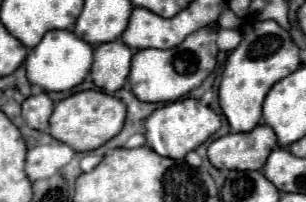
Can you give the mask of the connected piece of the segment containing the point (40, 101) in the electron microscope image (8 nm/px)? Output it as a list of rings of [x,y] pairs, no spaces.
[[[44,92],[38,96],[30,96],[22,102],[22,116],[26,124],[34,130],[48,130],[48,120],[52,116],[52,110],[54,104]]]

